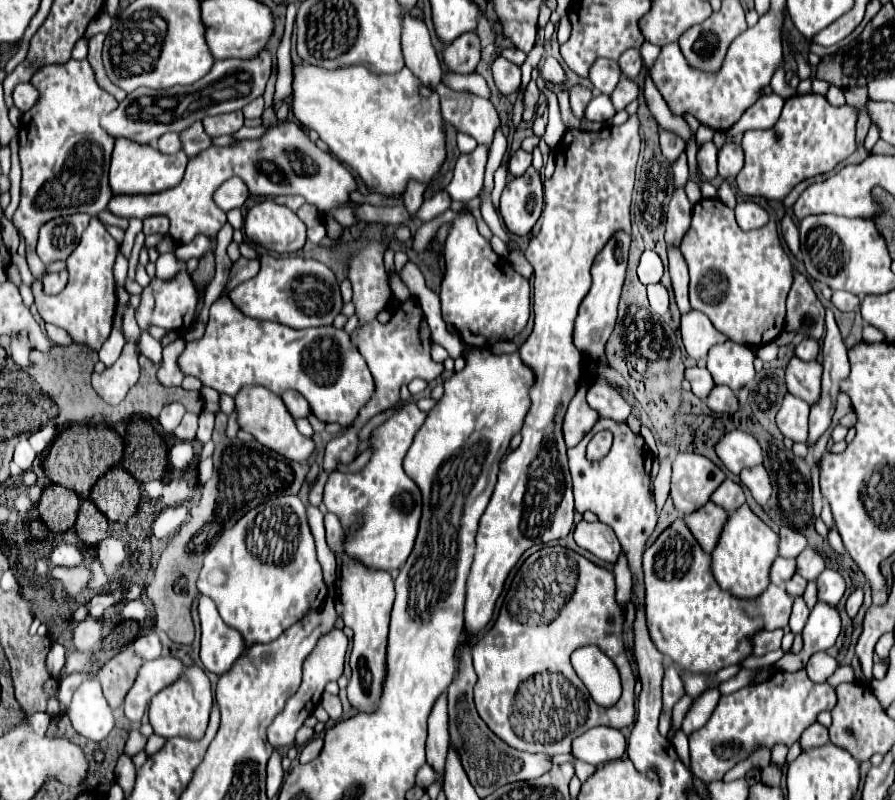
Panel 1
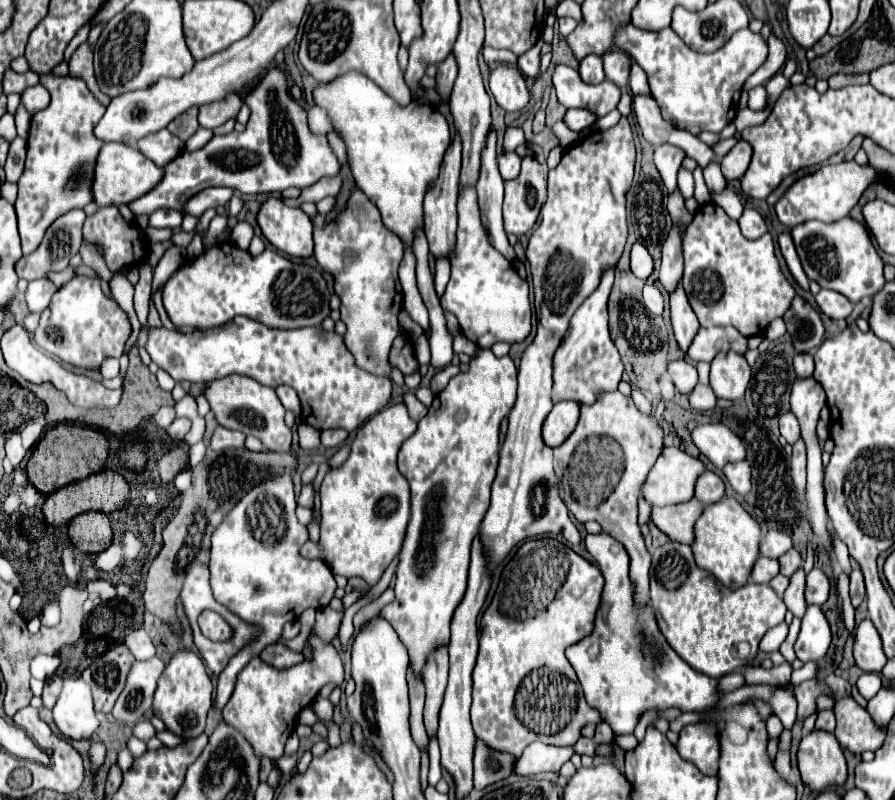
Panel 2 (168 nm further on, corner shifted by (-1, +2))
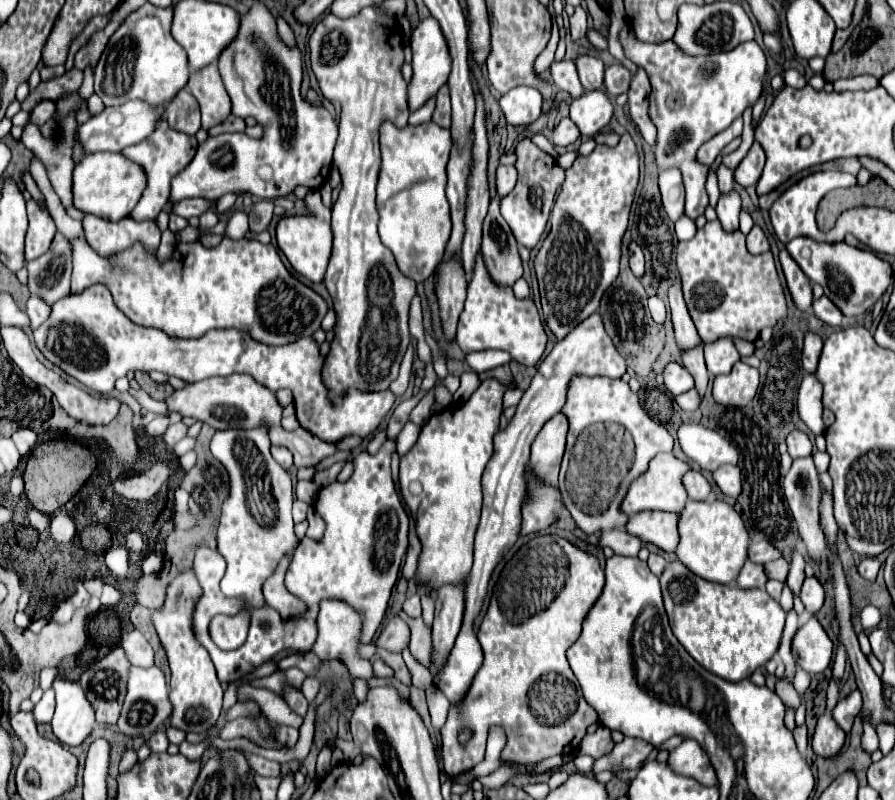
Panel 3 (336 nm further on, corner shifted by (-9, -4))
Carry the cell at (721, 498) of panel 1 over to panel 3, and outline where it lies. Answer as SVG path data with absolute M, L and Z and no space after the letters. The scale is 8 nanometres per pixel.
M700 471L684 473L684 489L688 493L688 499L694 499L694 501L706 501L712 495L712 485L704 479Z

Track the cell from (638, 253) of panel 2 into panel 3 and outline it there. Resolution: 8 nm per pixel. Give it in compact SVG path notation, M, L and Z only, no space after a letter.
M630 241L628 251L630 251L630 269L632 269L632 273L636 277L642 277L644 275L644 253L642 253L640 245Z

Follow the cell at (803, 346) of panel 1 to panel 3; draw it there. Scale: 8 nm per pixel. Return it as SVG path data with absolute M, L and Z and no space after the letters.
M804 375L804 381L798 389L798 413L804 425L814 433L822 435L824 433L824 423L822 423L822 385L814 375Z

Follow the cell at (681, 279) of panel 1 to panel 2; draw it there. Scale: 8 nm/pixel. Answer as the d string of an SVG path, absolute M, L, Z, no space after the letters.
M682 281L676 285L676 291L672 291L672 295L670 295L670 311L672 311L672 327L674 327L676 341L678 341L680 349L686 351L688 345L692 343L700 323L682 289Z

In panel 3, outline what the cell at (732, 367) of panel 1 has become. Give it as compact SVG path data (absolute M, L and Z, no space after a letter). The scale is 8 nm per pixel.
M738 361L728 375L718 375L714 379L714 399L720 405L730 405L730 407L746 407L760 385L760 375L758 369Z

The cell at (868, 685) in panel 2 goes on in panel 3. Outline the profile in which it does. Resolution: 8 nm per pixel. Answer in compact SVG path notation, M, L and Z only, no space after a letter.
M856 689L856 691L852 691L846 697L842 697L836 703L836 707L832 711L832 717L848 733L850 727L852 727L852 723L854 723L854 719L856 719L856 715L860 713L860 709L862 709L862 697L860 697L860 691Z

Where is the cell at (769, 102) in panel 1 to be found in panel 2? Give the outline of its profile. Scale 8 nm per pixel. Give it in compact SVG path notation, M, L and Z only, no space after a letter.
M764 85L750 89L748 107L750 107L752 111L764 111L764 109L768 107L768 93L766 93L766 87L764 87Z

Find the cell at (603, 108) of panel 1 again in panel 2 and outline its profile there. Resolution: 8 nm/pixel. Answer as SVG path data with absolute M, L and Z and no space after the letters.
M568 109L564 115L564 121L570 129L582 131L582 129L592 127L596 123L596 115L592 115L590 111L584 111L584 109Z

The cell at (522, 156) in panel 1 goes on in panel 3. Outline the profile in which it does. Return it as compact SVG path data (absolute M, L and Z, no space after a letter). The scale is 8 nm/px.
M500 165L496 169L496 191L498 191L498 195L500 197L508 195L514 189L514 185L516 185L516 169L514 169L514 165L508 165L508 167Z

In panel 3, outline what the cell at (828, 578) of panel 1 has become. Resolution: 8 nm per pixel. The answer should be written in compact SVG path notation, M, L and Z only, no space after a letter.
M806 577L800 589L800 599L808 613L816 613L824 603L824 587L816 577Z

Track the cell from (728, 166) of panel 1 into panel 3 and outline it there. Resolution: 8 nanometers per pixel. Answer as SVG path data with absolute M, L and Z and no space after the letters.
M754 141L748 155L742 159L738 169L734 171L734 179L742 187L756 185L760 175L762 175L762 169L764 169L764 149L762 149L762 145L758 141Z

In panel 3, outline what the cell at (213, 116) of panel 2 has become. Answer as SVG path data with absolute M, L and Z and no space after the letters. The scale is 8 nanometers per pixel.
M216 63L200 69L198 73L192 73L186 87L200 105L204 129L222 123L230 115L230 97L224 89Z

